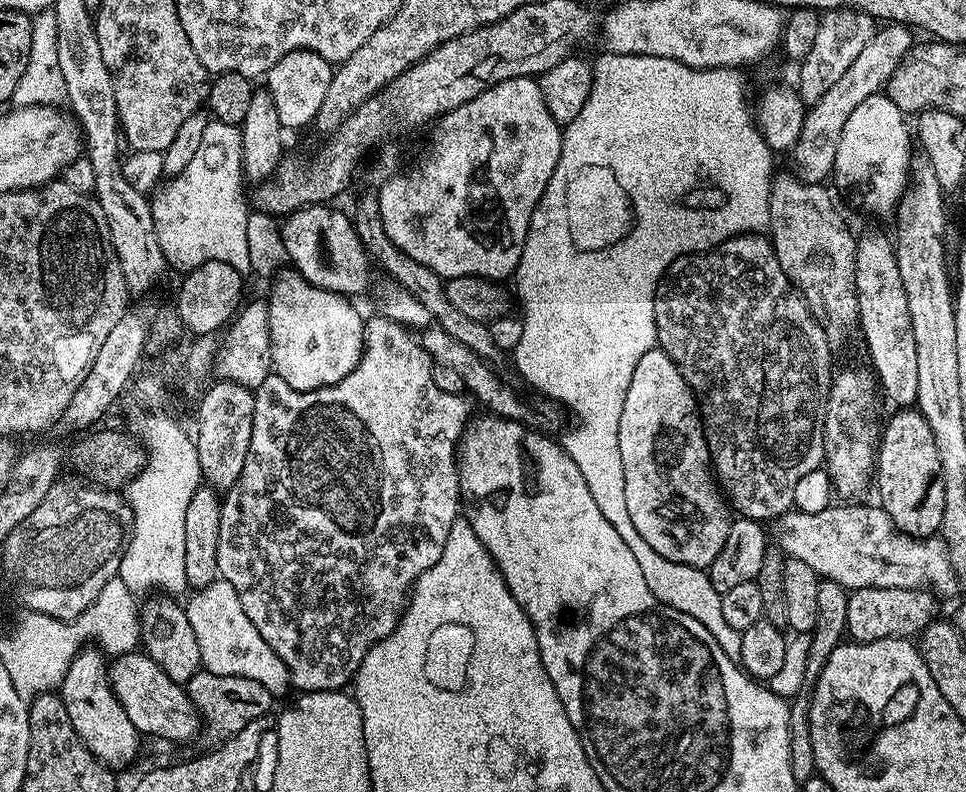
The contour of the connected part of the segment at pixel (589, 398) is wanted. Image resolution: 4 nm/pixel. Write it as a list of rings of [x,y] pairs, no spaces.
[[[604,52],[600,54],[600,57],[592,60],[590,98],[586,100],[586,106],[582,106],[578,118],[574,118],[574,122],[563,125],[562,154],[530,218],[526,246],[522,250],[522,258],[515,270],[515,275],[520,276],[520,300],[524,303],[524,312],[522,311],[524,329],[522,330],[522,342],[518,342],[518,346],[514,349],[516,368],[520,371],[521,378],[530,387],[537,388],[544,395],[541,397],[547,398],[561,409],[569,408],[576,415],[576,420],[580,424],[574,425],[562,437],[566,454],[574,458],[574,466],[578,466],[582,478],[586,478],[586,487],[589,488],[590,495],[594,497],[598,510],[602,510],[602,518],[606,518],[606,522],[610,522],[610,526],[618,530],[622,542],[630,546],[642,570],[642,578],[646,578],[646,586],[650,586],[654,598],[702,622],[702,626],[706,626],[706,630],[714,634],[718,646],[722,646],[727,656],[735,661],[739,661],[742,654],[742,638],[740,632],[734,630],[734,626],[730,626],[722,615],[721,592],[714,590],[707,571],[702,568],[691,568],[678,562],[670,562],[670,558],[662,558],[662,554],[658,554],[658,550],[654,550],[654,546],[650,546],[650,542],[646,542],[646,538],[638,534],[630,518],[630,510],[626,507],[626,474],[622,474],[622,450],[618,450],[618,422],[622,422],[622,402],[626,402],[626,390],[630,390],[630,382],[634,378],[634,366],[640,364],[642,354],[657,347],[654,302],[656,301],[656,287],[664,279],[664,271],[680,256],[706,252],[709,248],[716,248],[722,242],[735,236],[764,234],[769,231],[774,153],[760,133],[750,104],[748,108],[748,100],[744,97],[744,80],[740,75],[741,73],[734,68],[691,68],[674,58],[639,56],[638,54]]]

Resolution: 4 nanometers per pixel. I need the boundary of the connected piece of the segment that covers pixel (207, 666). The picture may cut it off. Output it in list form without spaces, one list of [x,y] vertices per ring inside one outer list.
[[[217,578],[210,582],[210,586],[195,589],[188,598],[188,604],[183,605],[183,610],[190,618],[194,638],[198,638],[203,671],[262,682],[273,698],[280,698],[290,692],[288,667],[258,634],[258,626],[246,618],[246,610],[242,610],[242,602],[238,602],[238,590],[234,590],[230,582]]]

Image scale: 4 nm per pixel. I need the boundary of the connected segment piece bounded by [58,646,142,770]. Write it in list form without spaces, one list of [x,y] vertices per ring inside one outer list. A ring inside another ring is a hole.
[[[85,646],[74,658],[65,678],[58,687],[58,695],[66,706],[66,714],[70,714],[70,722],[82,738],[86,750],[94,754],[113,770],[124,768],[136,756],[140,748],[141,733],[136,731],[134,722],[126,718],[126,710],[122,710],[122,702],[112,692],[112,683],[108,681],[110,664],[99,647]]]

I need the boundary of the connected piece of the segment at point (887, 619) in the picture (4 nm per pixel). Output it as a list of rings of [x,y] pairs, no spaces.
[[[858,588],[848,597],[847,635],[857,644],[869,644],[882,638],[912,638],[937,619],[935,592],[922,588]]]

